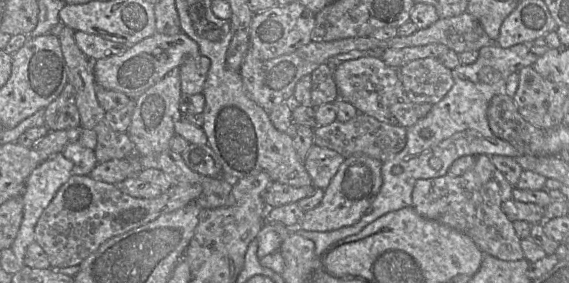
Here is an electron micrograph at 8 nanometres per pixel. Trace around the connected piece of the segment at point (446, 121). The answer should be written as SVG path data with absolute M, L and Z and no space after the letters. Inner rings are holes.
M497 42L484 46L479 50L477 60L469 65L460 64L452 70L454 80L453 87L438 103L433 105L432 110L423 118L420 118L416 124L407 129L407 144L402 151L383 162L381 167L382 186L372 205L368 208L367 212L361 219L349 226L345 226L332 231L316 232L306 231L303 229L298 230L298 234L311 239L315 243L315 254L320 257L328 248L335 242L344 239L350 235L355 235L364 229L368 224L372 223L381 216L388 212L399 210L405 207L413 206L412 193L417 180L430 179L441 177L448 174L449 169L453 162L465 155L479 156L486 154L488 156L505 155L515 158L521 153L509 142L497 137L489 127L487 119L487 109L491 99L498 94L505 94L505 88L508 77L512 73L518 73L523 67L532 66L538 59L531 50L529 44L520 43L509 48L500 47ZM423 129L429 129L432 136L429 139L424 139L421 136ZM394 166L401 166L403 172L400 175L393 173Z

